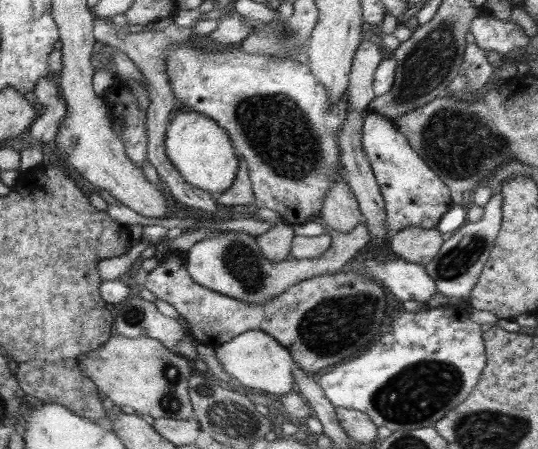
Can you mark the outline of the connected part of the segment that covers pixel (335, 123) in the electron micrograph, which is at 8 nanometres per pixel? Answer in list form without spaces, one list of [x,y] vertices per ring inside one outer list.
[[[195,36],[186,38],[180,44],[171,44],[166,49],[165,71],[169,87],[173,90],[176,100],[180,101],[180,104],[183,104],[185,108],[207,114],[209,118],[217,122],[217,125],[229,133],[236,153],[247,163],[248,175],[256,200],[254,205],[257,208],[276,210],[280,213],[279,221],[291,224],[291,226],[314,220],[314,218],[320,216],[325,193],[329,192],[329,187],[333,185],[333,181],[337,181],[344,170],[343,164],[341,164],[340,149],[338,149],[337,133],[341,129],[341,125],[343,125],[345,115],[347,115],[347,90],[345,90],[343,98],[337,104],[332,104],[329,102],[329,96],[326,94],[324,87],[311,74],[309,65],[300,63],[295,57],[248,54],[240,48],[227,48],[225,52],[223,50],[207,50],[207,48],[201,48],[193,40],[194,38]]]

